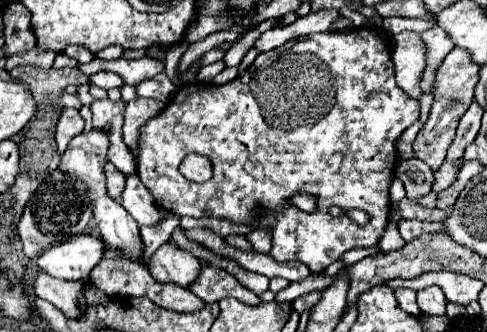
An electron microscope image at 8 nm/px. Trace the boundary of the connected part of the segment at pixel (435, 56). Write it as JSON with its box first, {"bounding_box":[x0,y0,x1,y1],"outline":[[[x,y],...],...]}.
{"bounding_box":[420,26,454,93],"outline":[[[438,26],[422,32],[420,38],[426,44],[426,68],[424,68],[424,74],[422,74],[422,80],[420,80],[420,88],[424,93],[431,93],[436,70],[438,70],[440,62],[444,60],[444,56],[454,46],[452,46],[452,42],[448,42],[448,34],[444,34],[444,30],[440,30]]]}

